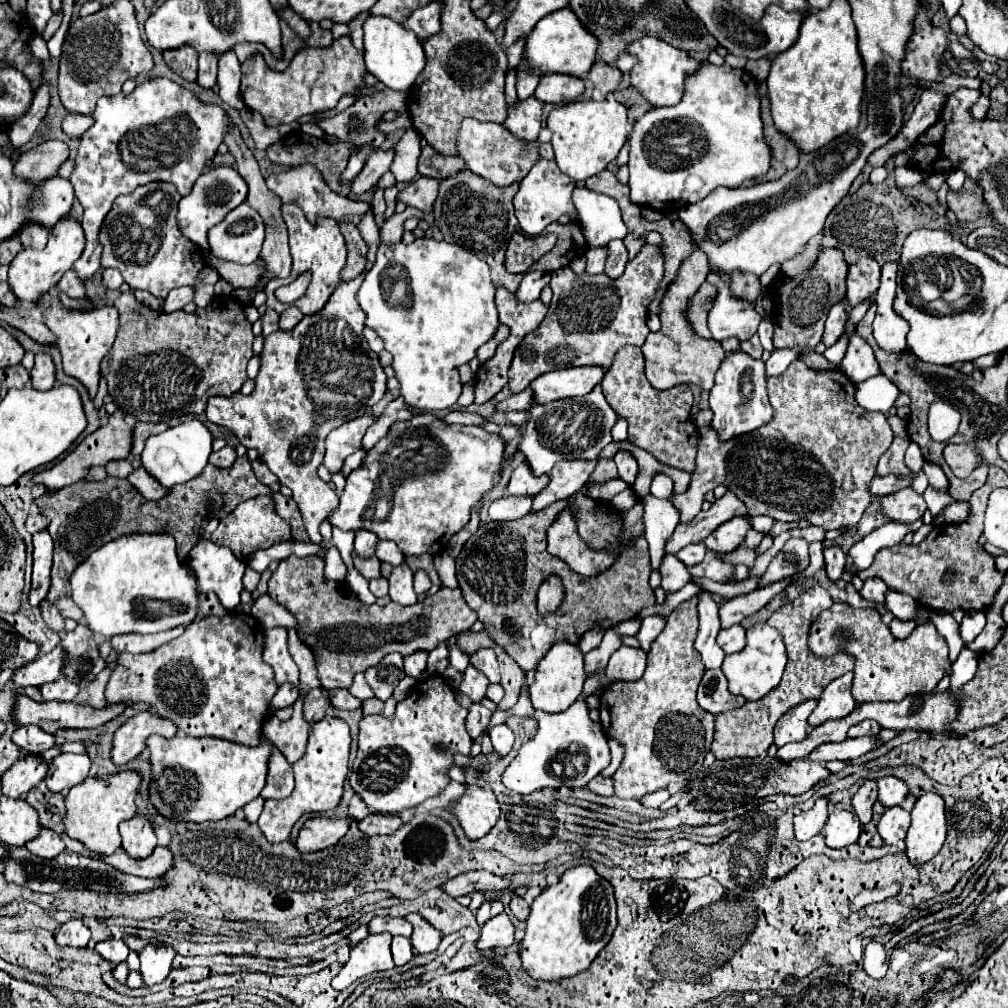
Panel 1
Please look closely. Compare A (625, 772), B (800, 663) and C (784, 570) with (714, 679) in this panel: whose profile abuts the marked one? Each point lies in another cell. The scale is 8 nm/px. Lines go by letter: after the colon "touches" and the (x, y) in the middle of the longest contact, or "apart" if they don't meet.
A: touches (696, 697)
B: touches (730, 710)
C: apart

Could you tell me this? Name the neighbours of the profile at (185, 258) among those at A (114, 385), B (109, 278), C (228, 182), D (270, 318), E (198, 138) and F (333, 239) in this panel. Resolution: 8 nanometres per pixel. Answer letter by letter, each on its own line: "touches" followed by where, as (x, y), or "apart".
A: touches (207, 304)
B: touches (118, 270)
C: touches (182, 232)
D: apart
E: touches (127, 194)
F: apart

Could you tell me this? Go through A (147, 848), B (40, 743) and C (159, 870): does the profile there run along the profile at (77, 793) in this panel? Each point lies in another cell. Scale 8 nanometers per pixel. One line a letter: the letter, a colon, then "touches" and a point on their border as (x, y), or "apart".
A: touches (119, 832)
B: apart
C: touches (111, 854)

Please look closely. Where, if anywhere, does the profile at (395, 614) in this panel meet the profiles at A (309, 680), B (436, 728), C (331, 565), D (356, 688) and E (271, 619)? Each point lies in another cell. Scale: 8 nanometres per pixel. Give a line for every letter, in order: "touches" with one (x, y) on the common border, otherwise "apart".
A: touches (313, 652)
B: apart
C: touches (326, 575)
D: touches (353, 676)
E: touches (285, 607)

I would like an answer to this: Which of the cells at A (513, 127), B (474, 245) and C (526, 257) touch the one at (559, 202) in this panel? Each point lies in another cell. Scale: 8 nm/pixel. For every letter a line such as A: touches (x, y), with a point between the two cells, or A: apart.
A: apart
B: touches (514, 209)
C: touches (529, 234)

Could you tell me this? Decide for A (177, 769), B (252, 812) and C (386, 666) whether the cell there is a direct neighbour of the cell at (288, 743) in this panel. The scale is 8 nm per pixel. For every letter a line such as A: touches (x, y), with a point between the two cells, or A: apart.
A: touches (268, 740)
B: apart
C: apart

